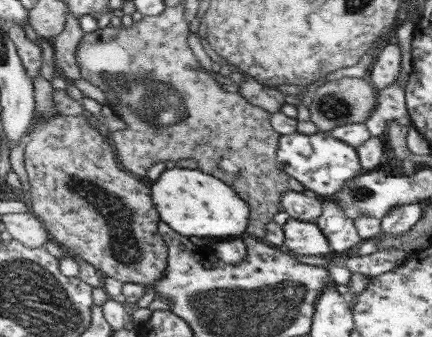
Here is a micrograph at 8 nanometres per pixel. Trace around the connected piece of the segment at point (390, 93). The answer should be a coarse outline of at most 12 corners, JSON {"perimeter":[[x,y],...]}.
{"perimeter":[[403,87],[377,90],[363,121],[369,135],[384,136],[391,121],[408,126]]}

